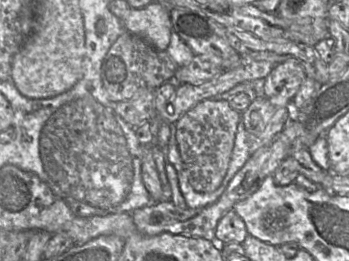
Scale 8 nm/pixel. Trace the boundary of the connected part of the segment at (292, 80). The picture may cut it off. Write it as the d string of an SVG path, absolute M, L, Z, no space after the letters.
M289 59L274 65L263 79L263 94L275 105L290 107L305 78L306 74L300 62Z

